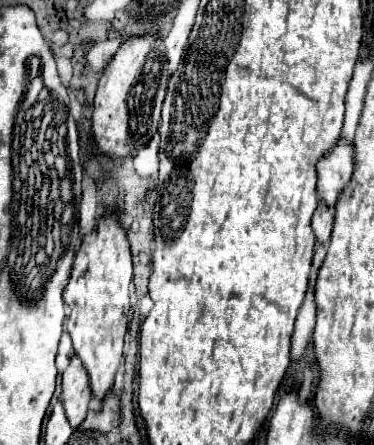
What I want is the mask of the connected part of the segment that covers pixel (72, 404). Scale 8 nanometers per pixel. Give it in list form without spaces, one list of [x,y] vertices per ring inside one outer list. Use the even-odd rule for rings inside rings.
[[[75,355],[71,357],[71,363],[63,373],[63,393],[61,393],[61,401],[65,405],[71,427],[79,427],[83,423],[91,399],[93,391],[89,385],[89,375],[81,359]]]

